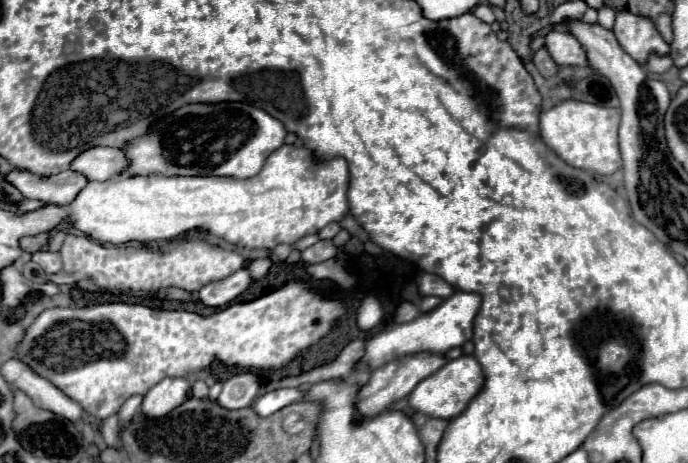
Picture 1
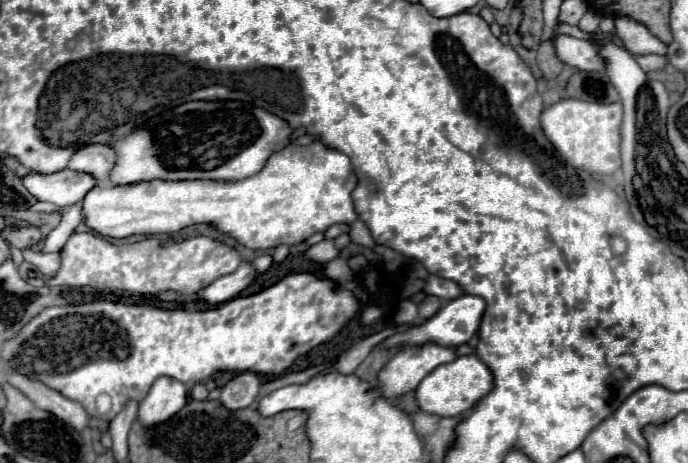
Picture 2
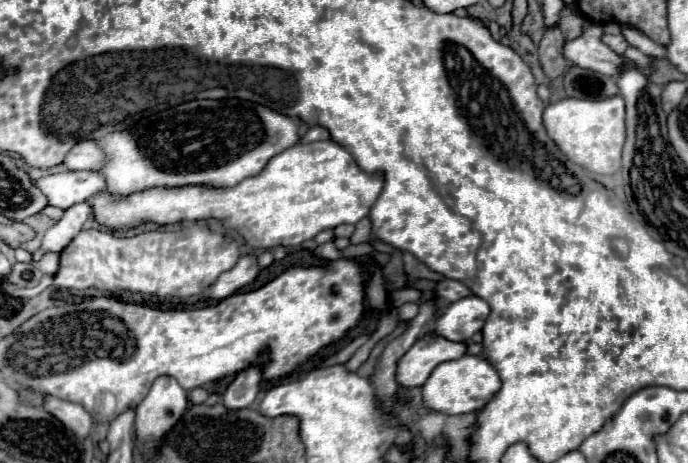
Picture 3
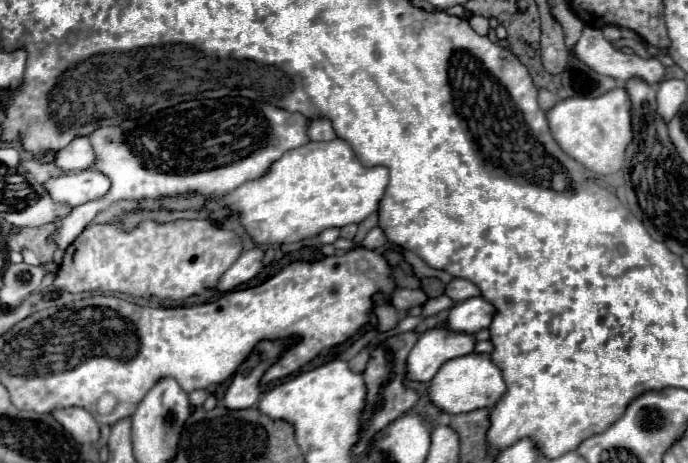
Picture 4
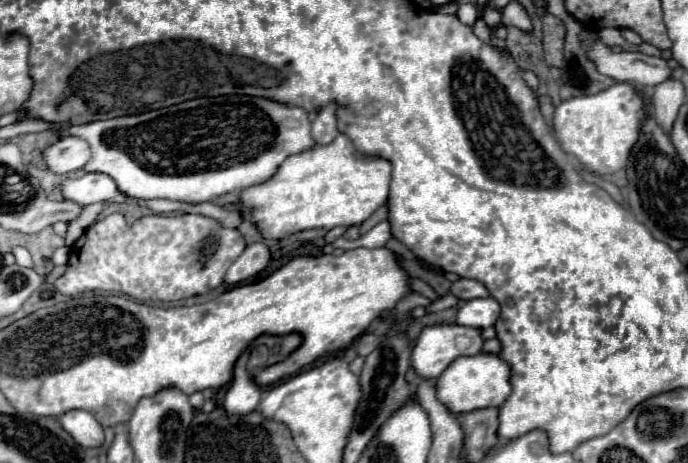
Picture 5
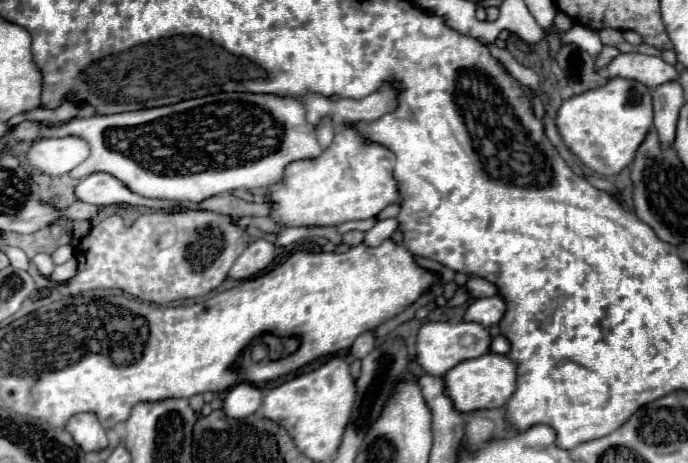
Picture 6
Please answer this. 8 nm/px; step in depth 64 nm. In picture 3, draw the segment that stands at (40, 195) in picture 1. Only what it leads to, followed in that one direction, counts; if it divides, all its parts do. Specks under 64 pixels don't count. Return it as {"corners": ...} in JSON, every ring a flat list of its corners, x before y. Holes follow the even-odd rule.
{"corners":[[92,170,60,172,34,180,34,186,48,198,52,206,66,210,78,202,90,200,106,186,106,180,100,172,92,172]]}

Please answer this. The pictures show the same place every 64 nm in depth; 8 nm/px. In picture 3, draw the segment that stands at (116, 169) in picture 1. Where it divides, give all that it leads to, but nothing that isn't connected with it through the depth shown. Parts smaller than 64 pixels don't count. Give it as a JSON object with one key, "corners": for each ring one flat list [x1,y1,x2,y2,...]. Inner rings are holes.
{"corners":[[92,140,78,142,68,152,68,156,64,160,64,166,68,170,94,170,94,172,102,172,104,164,106,164,106,156,98,148,98,144,92,142]]}

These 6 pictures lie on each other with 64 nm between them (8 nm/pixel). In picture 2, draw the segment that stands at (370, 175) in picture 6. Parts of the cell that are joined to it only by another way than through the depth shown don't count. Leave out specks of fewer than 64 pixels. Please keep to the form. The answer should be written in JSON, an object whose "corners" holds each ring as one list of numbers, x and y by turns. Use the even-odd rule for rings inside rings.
{"corners":[[312,142,308,146,288,144,280,152,274,152,262,172,238,182,218,182,218,180,148,180,138,184,96,184,82,198,84,224,104,236,122,240,128,236,158,236,176,234,182,228,194,224,212,224,218,232,232,236,246,248,268,250,280,244,300,244,316,232,324,232,328,226,344,222,350,224,358,218,352,202,352,190,356,188,356,174,346,154,326,148,322,142]]}

